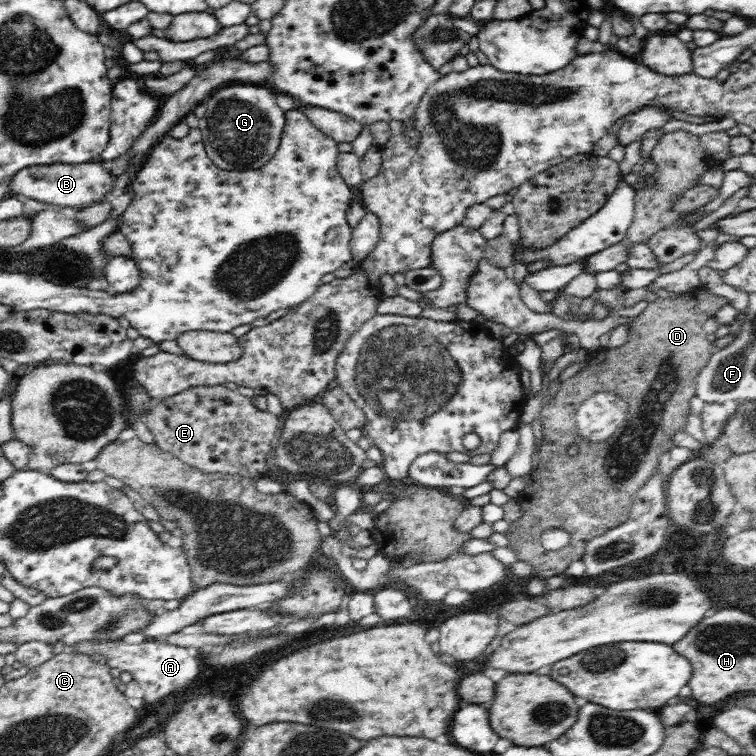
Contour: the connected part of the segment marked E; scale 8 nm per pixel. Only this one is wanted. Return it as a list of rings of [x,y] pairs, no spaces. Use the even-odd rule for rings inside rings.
[[[218,384],[216,386],[194,386],[186,390],[185,392],[180,392],[178,395],[170,396],[166,399],[162,399],[160,404],[156,404],[151,412],[146,414],[145,423],[153,434],[155,444],[158,445],[162,450],[173,454],[176,458],[180,459],[184,464],[188,464],[193,468],[199,469],[206,473],[223,473],[224,475],[237,475],[242,476],[246,479],[256,480],[263,475],[266,469],[266,458],[272,455],[273,445],[272,442],[276,440],[276,432],[280,428],[280,415],[272,413],[268,410],[259,410],[252,406],[250,398],[246,396],[241,396],[237,391],[228,390],[225,385]]]

